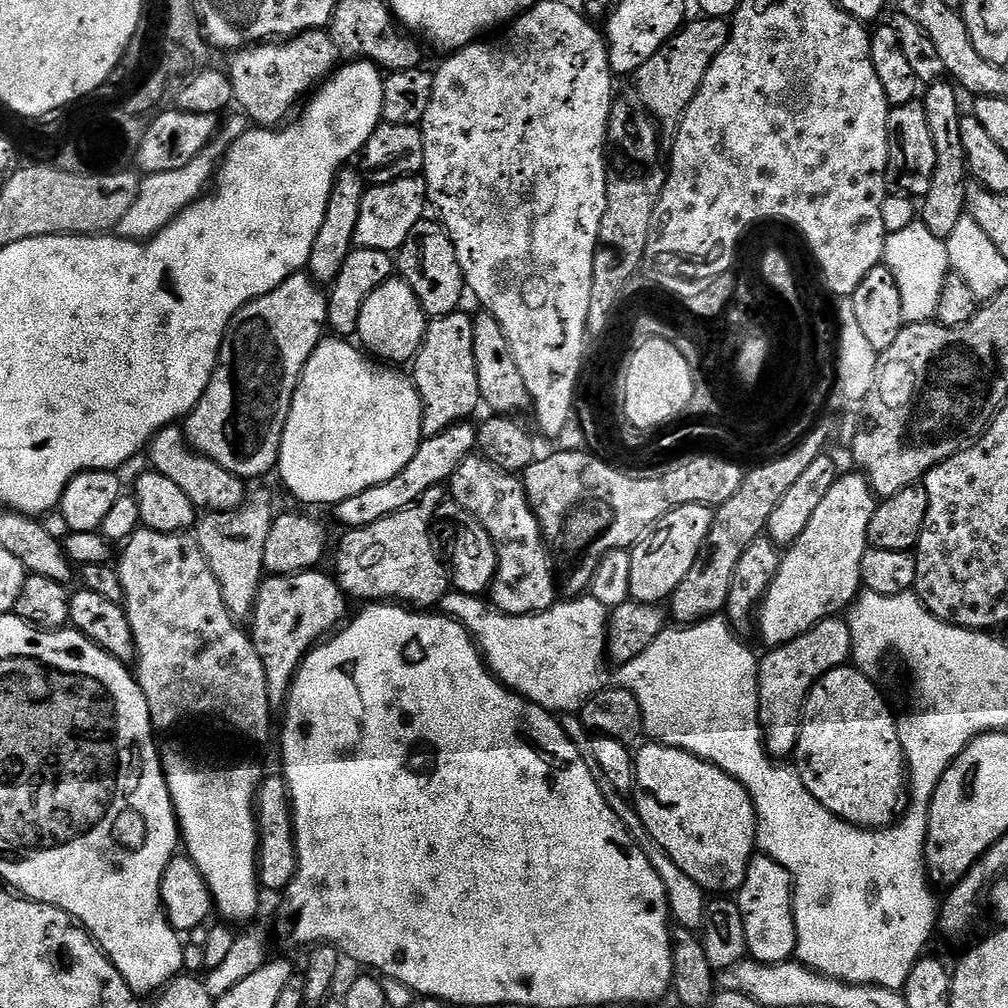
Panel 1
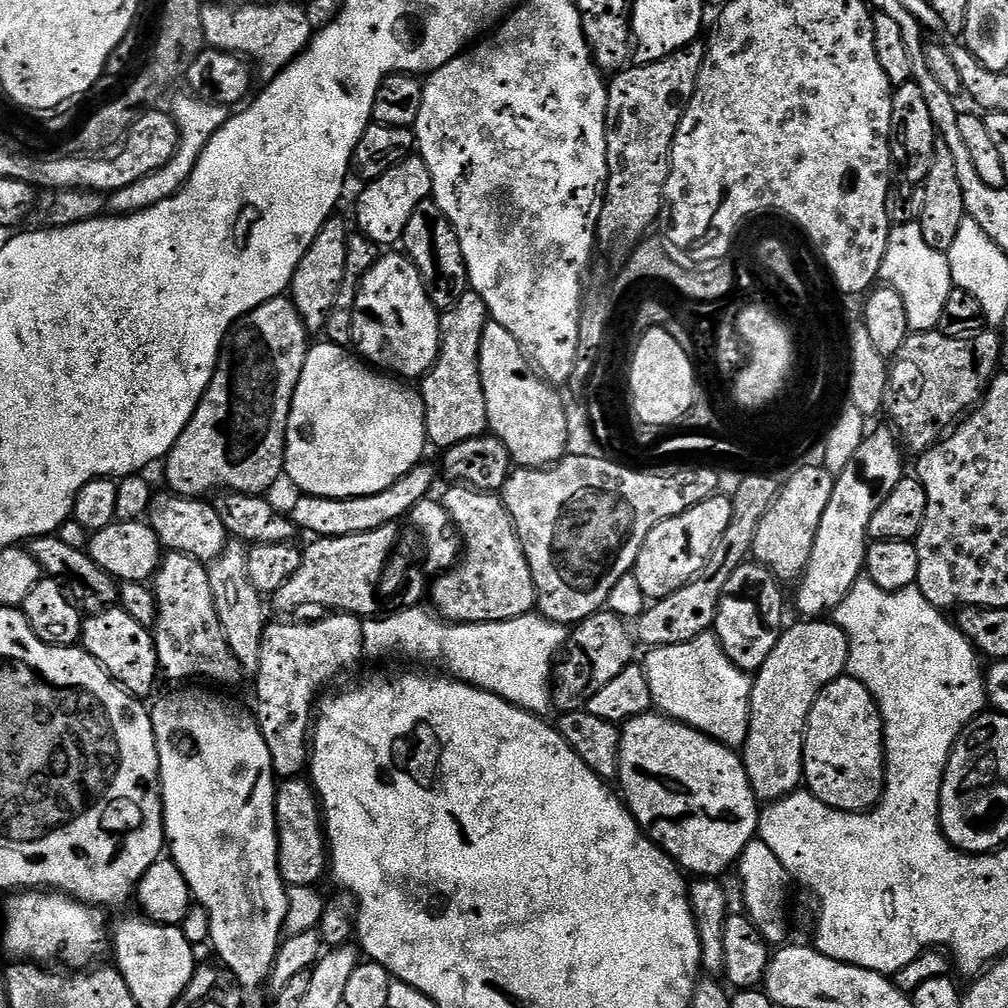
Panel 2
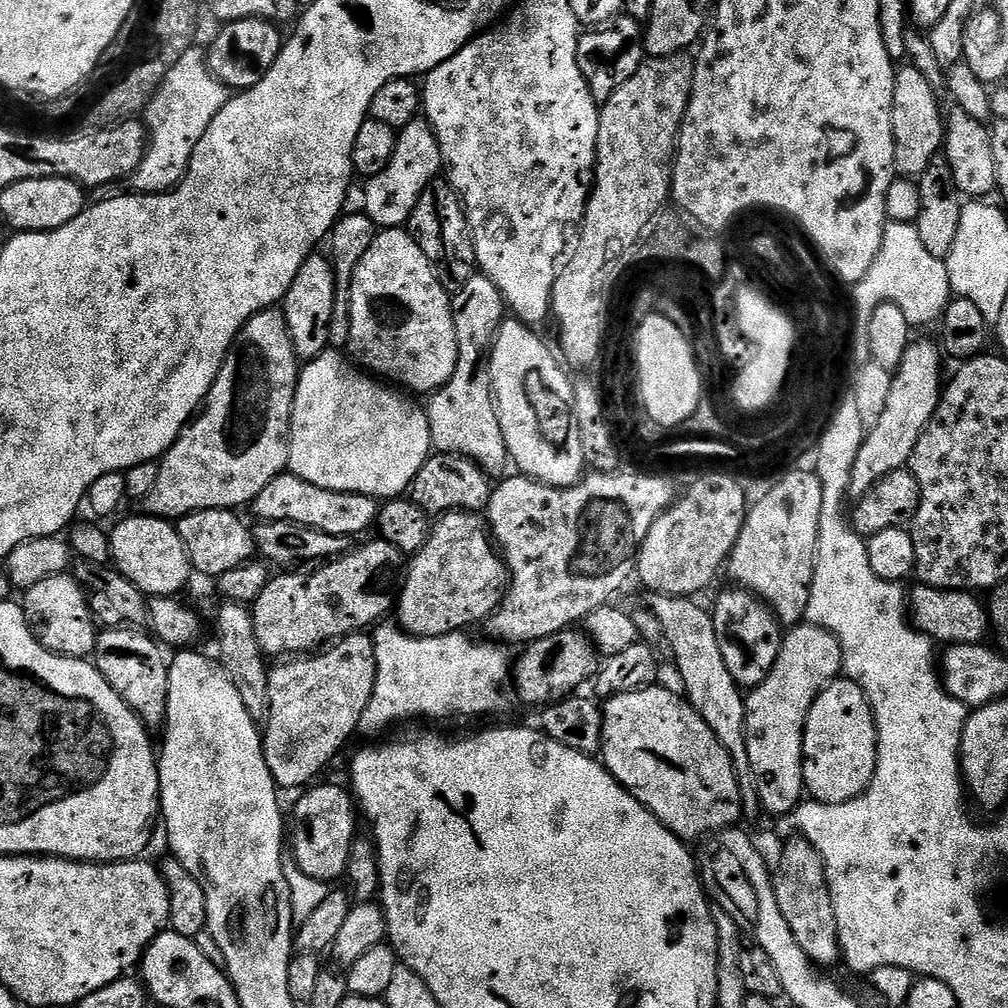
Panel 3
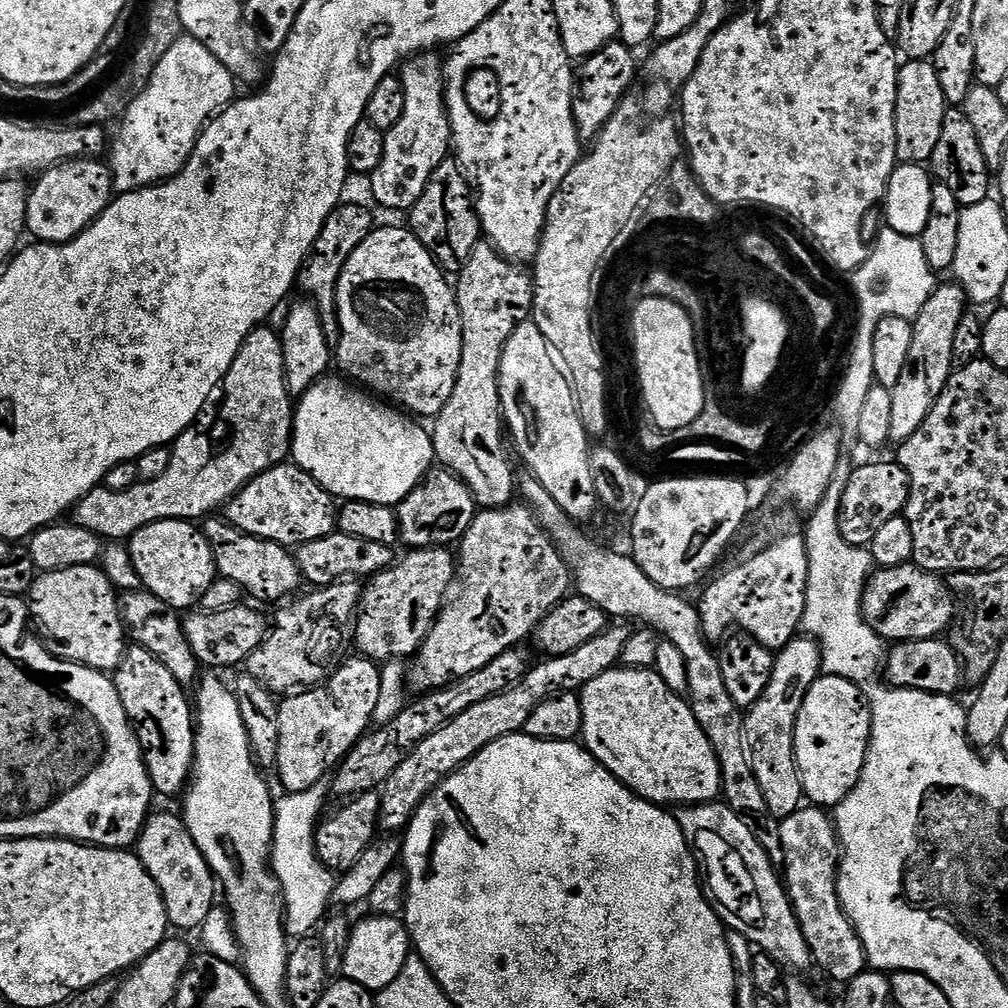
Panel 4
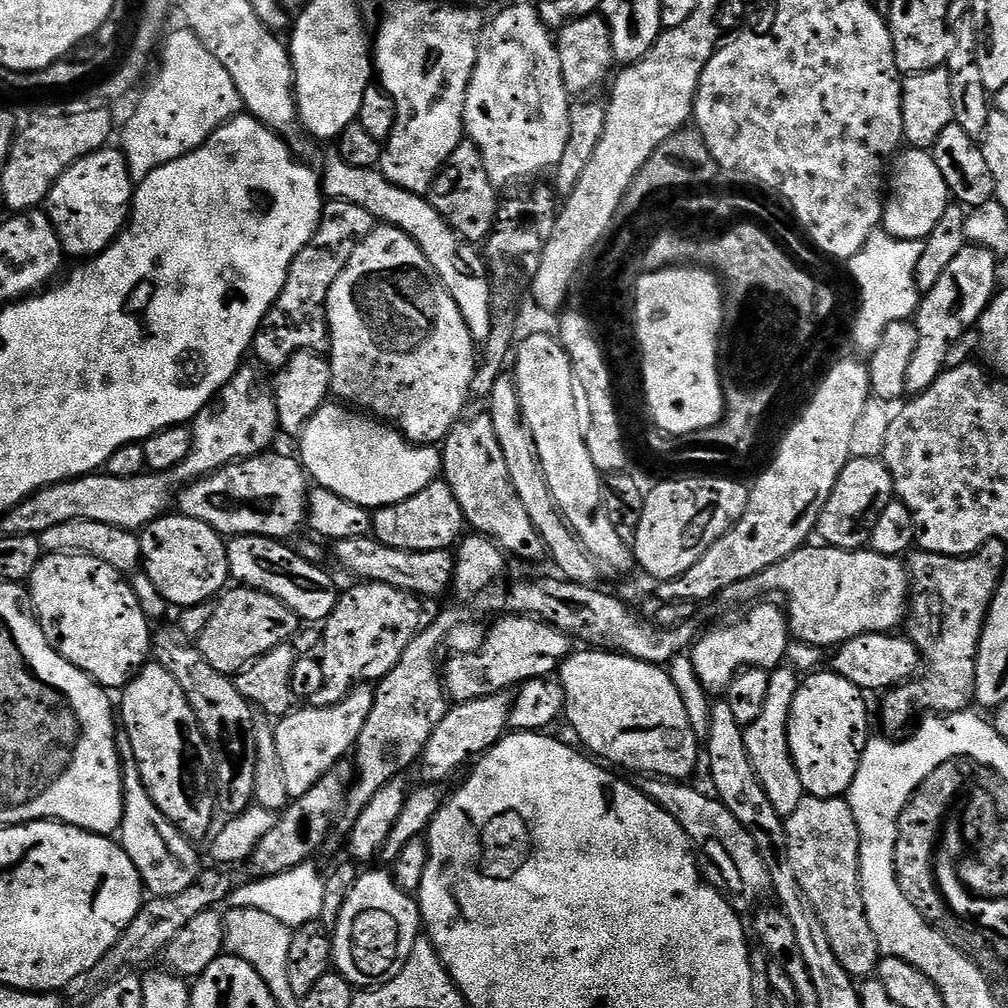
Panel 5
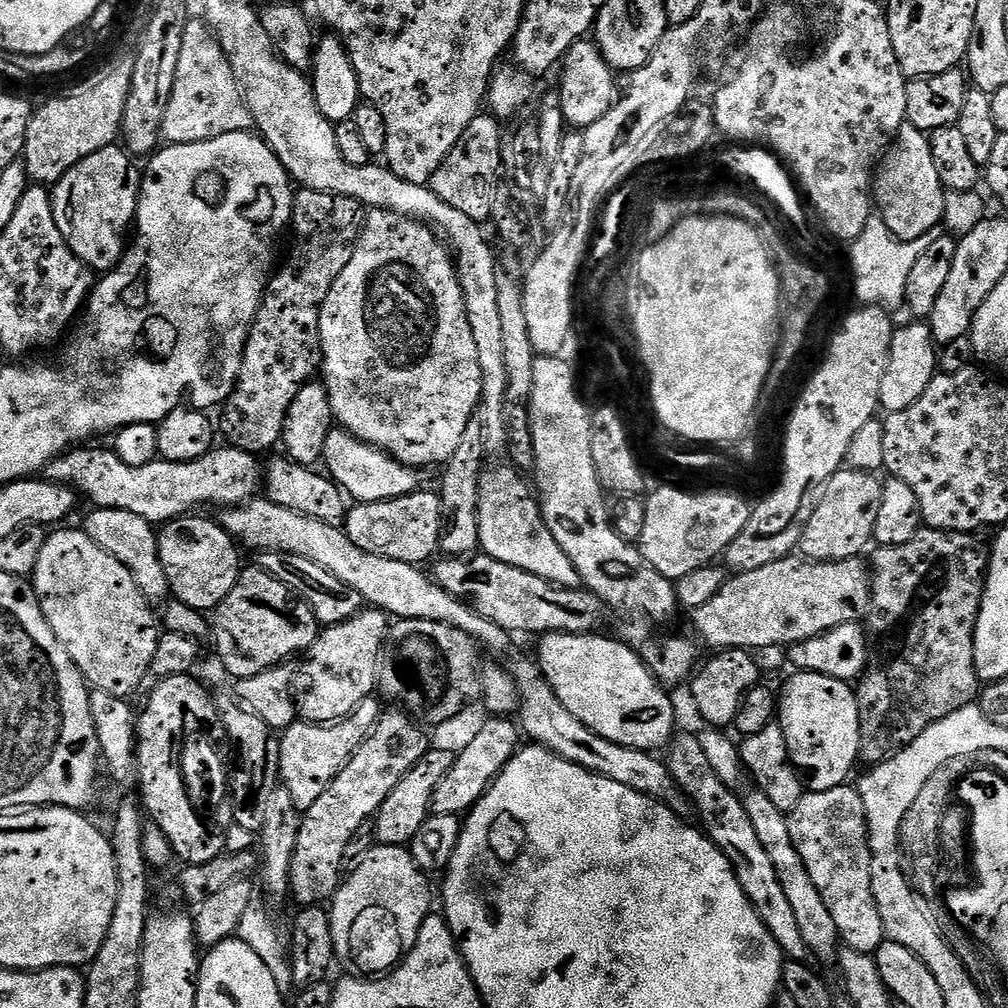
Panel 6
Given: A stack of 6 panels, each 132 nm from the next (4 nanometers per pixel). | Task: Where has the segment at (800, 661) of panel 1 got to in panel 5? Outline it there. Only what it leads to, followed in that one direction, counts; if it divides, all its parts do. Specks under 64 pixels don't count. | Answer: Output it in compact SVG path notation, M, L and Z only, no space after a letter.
M791 666L771 669L766 707L763 708L762 715L744 729L746 754L750 754L750 766L754 766L754 774L758 774L758 782L762 782L762 790L766 790L766 798L770 798L774 810L778 810L782 818L794 814L794 810L798 810L798 802L802 802L806 795L802 778L798 778L798 766L794 766L794 758L790 754L788 737L790 706L794 702L794 694L801 683L801 677Z

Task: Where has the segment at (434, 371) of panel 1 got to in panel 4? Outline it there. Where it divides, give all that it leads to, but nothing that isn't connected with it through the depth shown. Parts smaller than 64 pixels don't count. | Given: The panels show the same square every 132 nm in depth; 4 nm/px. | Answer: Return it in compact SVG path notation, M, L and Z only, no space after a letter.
M481 242L464 263L464 269L455 277L456 305L462 322L462 362L458 382L454 382L454 394L450 394L450 402L442 406L434 418L433 424L436 425L430 428L435 459L468 487L481 509L507 508L518 492L518 476L512 473L512 464L508 461L509 445L506 443L506 425L500 407L500 363L510 334L514 334L519 324L525 323L532 314L534 280L520 268L523 267L519 263L501 256L500 251L491 244Z

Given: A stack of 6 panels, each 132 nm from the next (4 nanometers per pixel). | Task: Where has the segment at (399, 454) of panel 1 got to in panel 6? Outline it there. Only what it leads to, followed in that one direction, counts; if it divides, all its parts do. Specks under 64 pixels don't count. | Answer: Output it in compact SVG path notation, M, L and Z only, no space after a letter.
M334 430L326 438L322 464L323 467L328 467L327 475L339 484L353 501L362 504L393 500L415 492L421 487L420 480L416 477L419 476L417 469L398 463L393 456L389 456L381 448L362 442L343 430Z

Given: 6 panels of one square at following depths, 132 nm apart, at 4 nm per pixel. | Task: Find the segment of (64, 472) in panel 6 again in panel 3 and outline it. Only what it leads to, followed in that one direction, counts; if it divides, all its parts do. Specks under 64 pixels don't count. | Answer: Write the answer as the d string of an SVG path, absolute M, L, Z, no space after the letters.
M291 474L274 478L274 482L270 482L270 486L266 486L266 490L262 490L262 494L258 494L258 498L252 501L250 508L256 511L257 521L289 520L307 528L322 530L326 534L349 538L362 535L378 520L378 504L373 497L357 492L326 490Z

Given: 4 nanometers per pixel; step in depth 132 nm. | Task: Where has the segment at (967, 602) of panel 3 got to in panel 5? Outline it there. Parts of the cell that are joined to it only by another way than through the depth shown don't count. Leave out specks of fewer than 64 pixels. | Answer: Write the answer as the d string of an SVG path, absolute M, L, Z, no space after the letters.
M812 547L799 548L754 578L726 586L726 590L720 592L718 604L724 608L736 608L739 604L748 606L767 597L764 596L767 592L777 592L784 596L791 639L821 650L835 649L855 636L865 636L867 632L888 634L905 623L912 577L901 557L871 550Z

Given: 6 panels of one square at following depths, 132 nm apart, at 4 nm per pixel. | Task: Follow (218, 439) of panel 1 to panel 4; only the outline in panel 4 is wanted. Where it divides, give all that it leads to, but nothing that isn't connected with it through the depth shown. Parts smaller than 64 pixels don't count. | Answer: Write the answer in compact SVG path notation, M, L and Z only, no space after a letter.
M261 326L250 333L246 342L242 342L230 370L224 376L223 392L228 445L220 453L216 453L210 437L199 436L196 430L186 431L171 445L172 457L166 474L153 480L140 480L126 490L110 490L103 486L90 490L72 509L71 523L96 533L105 541L124 542L135 532L142 530L142 526L150 526L159 520L200 522L211 517L215 508L223 509L251 480L258 478L258 474L285 463L292 451L294 397L288 390L284 373L284 351L280 345L280 337L275 331L271 332L268 326Z

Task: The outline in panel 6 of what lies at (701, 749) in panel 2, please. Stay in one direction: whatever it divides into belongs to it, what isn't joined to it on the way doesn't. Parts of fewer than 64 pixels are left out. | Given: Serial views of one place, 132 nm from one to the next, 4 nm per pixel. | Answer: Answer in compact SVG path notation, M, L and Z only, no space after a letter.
M549 632L541 635L538 663L544 671L544 677L550 682L554 694L558 694L562 706L566 706L566 710L570 710L570 714L574 714L574 718L578 718L582 726L594 730L594 734L610 742L618 742L618 746L630 746L643 752L655 753L660 750L656 748L663 749L677 731L676 712L672 709L671 698L664 693L667 692L665 685L652 675L640 655L629 648L623 639L611 640L608 636L596 635L579 636L569 632Z

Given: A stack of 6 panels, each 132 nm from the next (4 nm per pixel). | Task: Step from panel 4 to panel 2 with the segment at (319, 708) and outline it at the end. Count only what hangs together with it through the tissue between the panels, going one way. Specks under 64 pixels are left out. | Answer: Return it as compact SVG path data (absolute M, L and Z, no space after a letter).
M332 612L324 614L321 620L312 620L309 624L275 624L269 623L264 629L262 642L262 658L258 662L258 670L254 674L256 680L256 708L254 715L262 730L262 738L266 738L266 746L270 746L272 771L280 778L296 778L310 764L310 729L314 724L314 705L316 695L331 682L335 676L348 672L360 659L365 659L364 620L359 616L351 616L348 612Z

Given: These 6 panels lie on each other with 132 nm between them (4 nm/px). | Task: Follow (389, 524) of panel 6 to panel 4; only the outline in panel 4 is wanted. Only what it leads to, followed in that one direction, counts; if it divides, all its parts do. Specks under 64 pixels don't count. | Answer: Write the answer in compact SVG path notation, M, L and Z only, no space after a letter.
M436 466L421 480L420 485L406 498L395 505L398 526L400 527L400 540L408 543L409 549L442 548L455 545L466 534L470 522L474 522L478 505L472 492L452 472L443 466Z

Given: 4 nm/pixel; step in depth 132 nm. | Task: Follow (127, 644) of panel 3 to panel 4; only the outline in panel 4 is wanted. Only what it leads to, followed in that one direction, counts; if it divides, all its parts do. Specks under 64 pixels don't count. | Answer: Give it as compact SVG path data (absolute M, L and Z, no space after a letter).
M132 646L125 651L122 662L118 665L114 673L114 683L116 689L118 690L118 698L122 702L122 706L126 710L129 720L132 721L132 729L136 732L136 737L140 743L140 749L144 751L144 765L148 771L148 777L152 783L153 789L157 793L160 792L164 796L176 796L179 797L181 793L185 791L186 785L189 783L190 777L192 775L192 764L196 760L196 729L194 727L194 708L188 700L184 697L184 692L186 692L185 685L178 682L178 678L174 678L174 674L170 674L170 670L166 670L166 666L162 666L162 662L158 662L158 658L154 658L154 654L150 654L150 650L141 648L139 646Z

